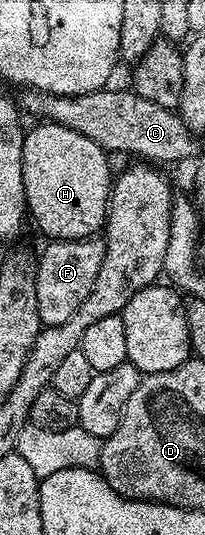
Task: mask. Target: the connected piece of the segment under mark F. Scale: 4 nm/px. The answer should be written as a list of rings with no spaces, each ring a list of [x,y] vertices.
[[[100,238],[53,240],[45,245],[44,253],[34,264],[38,314],[41,325],[58,326],[86,302],[86,294],[90,294],[90,286],[94,286],[94,278],[98,278],[98,269],[102,266],[104,241]]]

